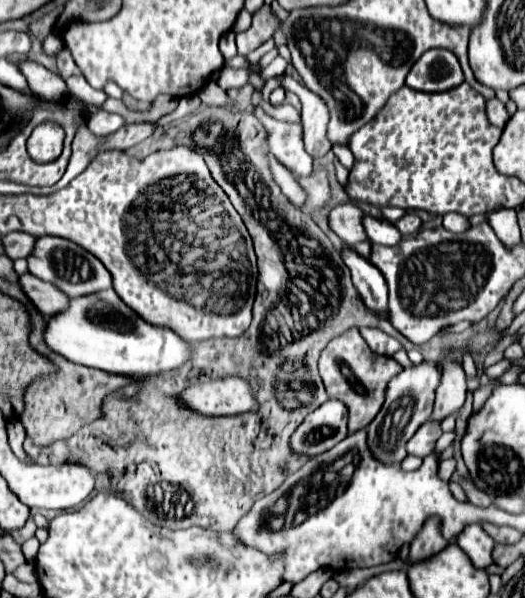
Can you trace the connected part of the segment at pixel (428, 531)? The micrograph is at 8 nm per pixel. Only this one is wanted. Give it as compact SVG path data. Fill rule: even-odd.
M427 518L427 522L423 524L423 530L411 542L409 560L405 562L405 566L409 562L419 562L419 560L425 560L425 558L441 552L447 544L449 542L439 534L439 518Z

